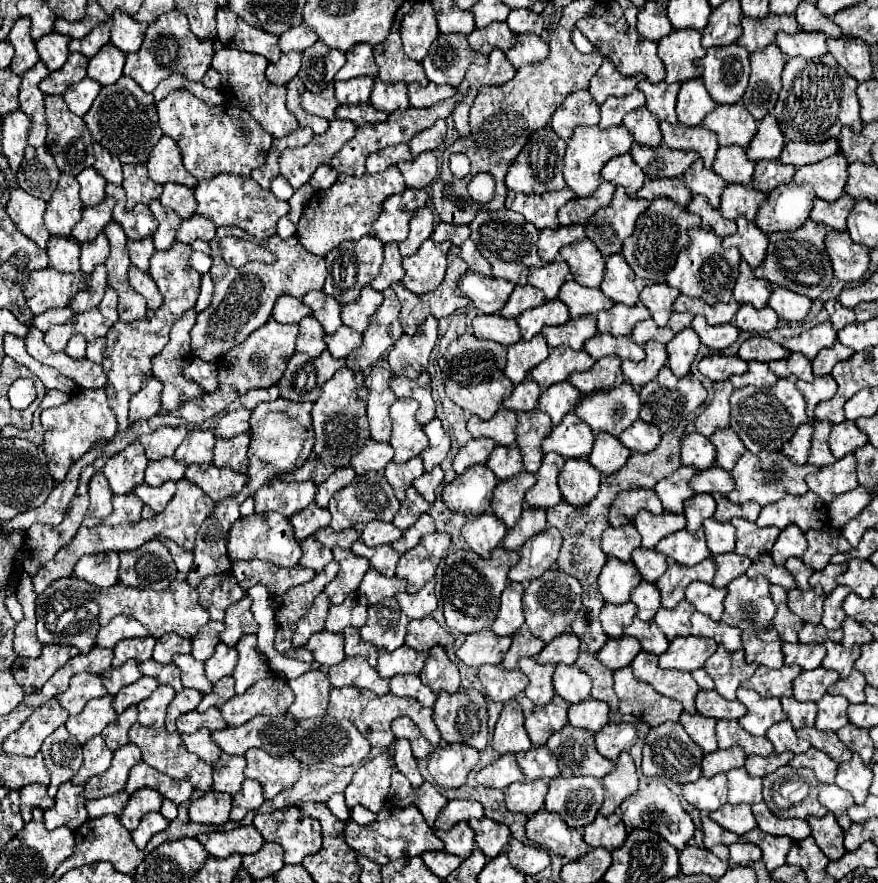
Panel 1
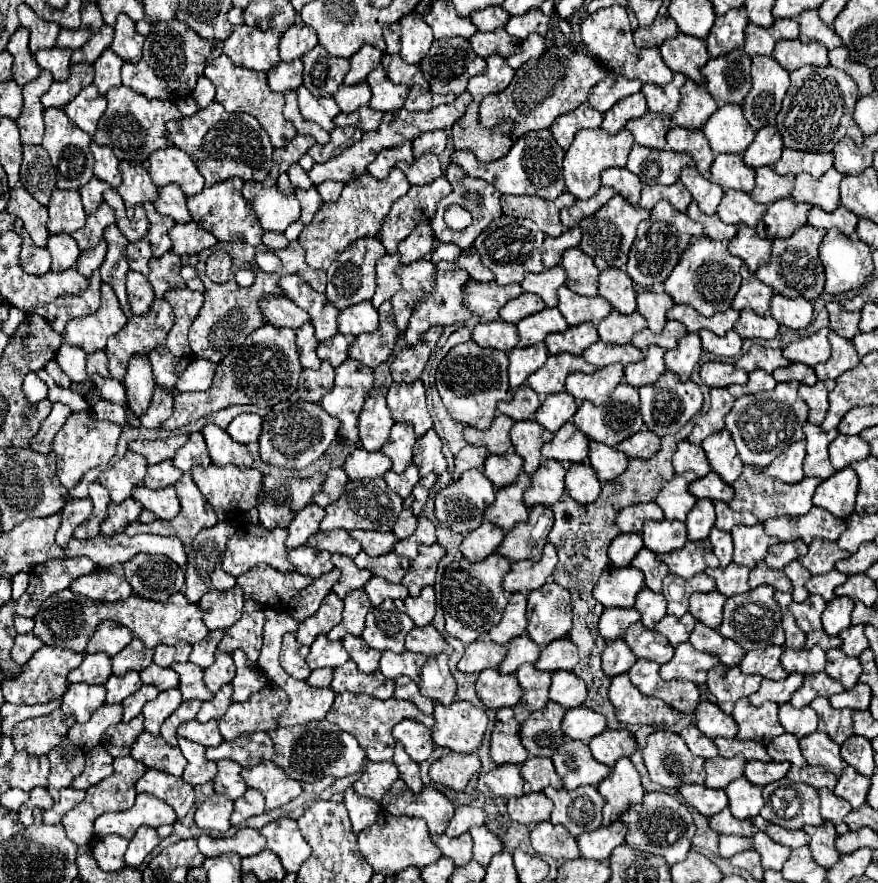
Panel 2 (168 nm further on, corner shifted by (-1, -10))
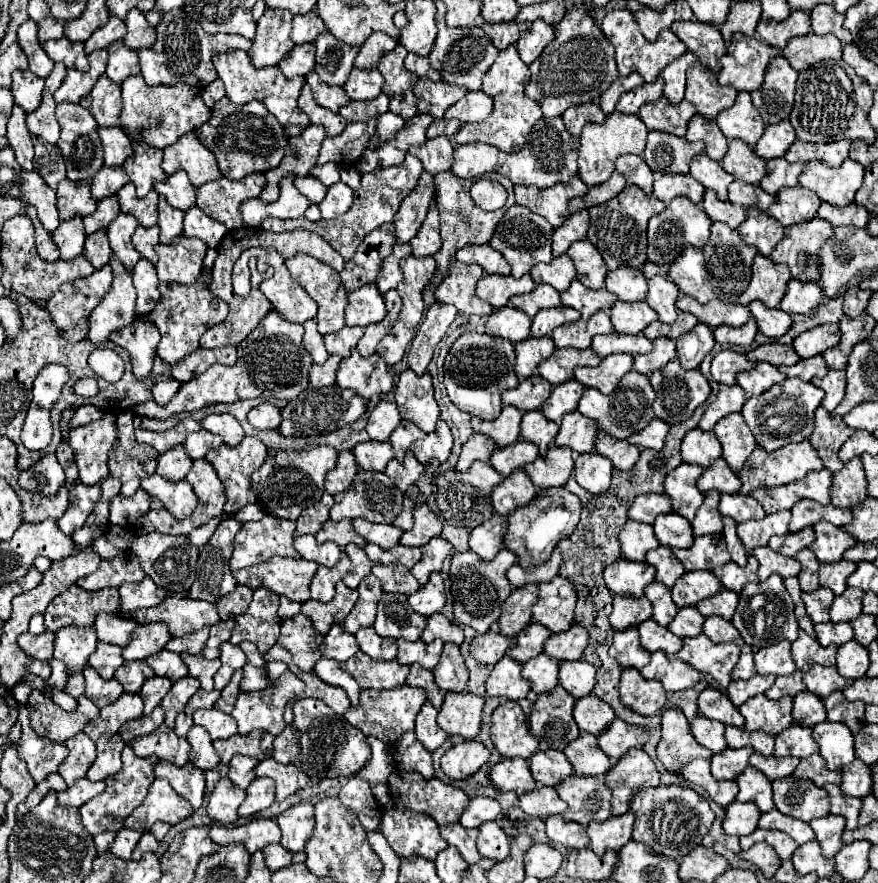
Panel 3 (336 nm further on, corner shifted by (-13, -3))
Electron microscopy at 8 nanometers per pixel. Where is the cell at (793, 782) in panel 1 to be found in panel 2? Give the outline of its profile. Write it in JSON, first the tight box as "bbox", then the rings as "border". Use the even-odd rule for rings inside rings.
{"bbox":[760,778,820,830],"border":[[[790,778],[776,780],[762,788],[764,808],[760,816],[782,828],[798,830],[804,826],[820,826],[818,790],[802,782],[790,782]]]}

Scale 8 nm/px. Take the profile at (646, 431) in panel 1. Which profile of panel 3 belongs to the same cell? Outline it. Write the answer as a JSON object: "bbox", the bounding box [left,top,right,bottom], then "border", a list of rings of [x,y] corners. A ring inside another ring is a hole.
{"bbox":[628,419,670,451],"border":[[[652,419],[642,431],[634,433],[628,437],[628,441],[632,445],[638,445],[638,447],[644,447],[644,449],[654,449],[654,451],[660,451],[664,447],[664,439],[666,439],[666,433],[668,433],[670,425],[662,419]]]}

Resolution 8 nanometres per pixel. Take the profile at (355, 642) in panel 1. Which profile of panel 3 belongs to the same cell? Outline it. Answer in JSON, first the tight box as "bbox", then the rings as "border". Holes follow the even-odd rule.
{"bbox":[356,627,398,661],"border":[[[372,627],[360,629],[360,631],[356,633],[356,639],[358,639],[360,649],[362,649],[366,655],[370,655],[372,659],[390,661],[390,659],[394,659],[396,653],[398,653],[396,641],[394,641],[394,639],[382,639]]]}

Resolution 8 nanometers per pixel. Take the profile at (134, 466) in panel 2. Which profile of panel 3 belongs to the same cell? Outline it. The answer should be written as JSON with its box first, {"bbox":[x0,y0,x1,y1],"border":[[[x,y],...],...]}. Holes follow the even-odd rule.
{"bbox":[110,411,158,497],"border":[[[124,411],[118,415],[118,443],[110,451],[110,475],[120,479],[122,495],[130,497],[138,491],[140,479],[148,477],[156,471],[158,451],[154,447],[138,443],[134,439],[134,419],[132,411]]]}

